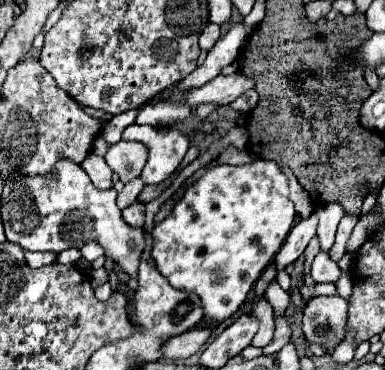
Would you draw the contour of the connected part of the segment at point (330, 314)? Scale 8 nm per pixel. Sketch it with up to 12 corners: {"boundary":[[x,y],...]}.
{"boundary":[[310,298],[304,338],[332,352],[344,338],[348,302]]}

